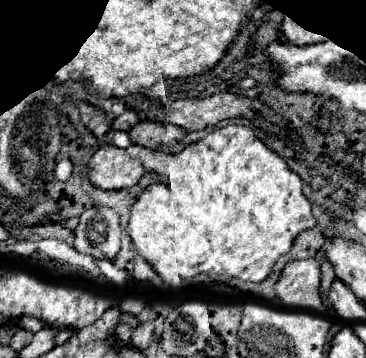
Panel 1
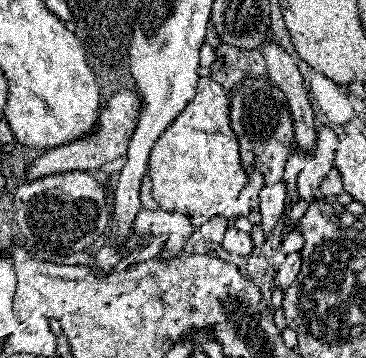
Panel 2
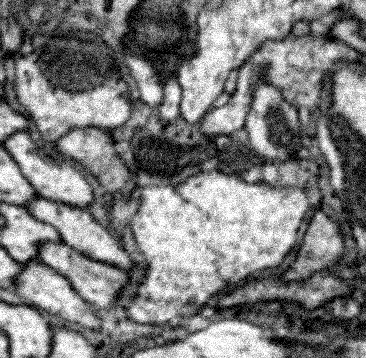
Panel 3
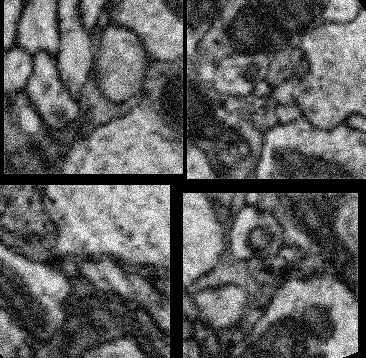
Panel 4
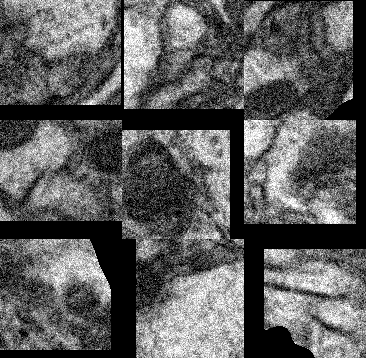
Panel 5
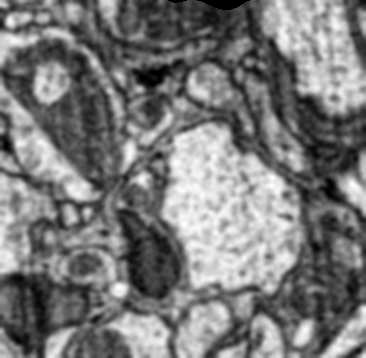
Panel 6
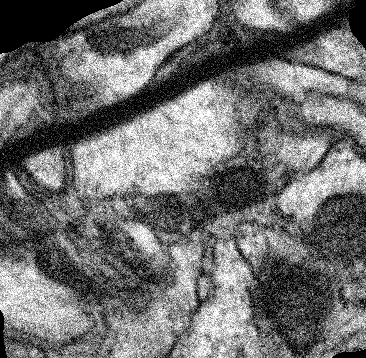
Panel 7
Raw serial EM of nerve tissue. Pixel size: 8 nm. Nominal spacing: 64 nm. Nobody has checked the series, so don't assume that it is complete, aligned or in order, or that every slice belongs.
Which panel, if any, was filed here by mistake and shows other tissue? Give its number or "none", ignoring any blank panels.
2

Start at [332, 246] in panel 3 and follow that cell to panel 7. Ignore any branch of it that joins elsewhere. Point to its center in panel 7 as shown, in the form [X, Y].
[44, 162]

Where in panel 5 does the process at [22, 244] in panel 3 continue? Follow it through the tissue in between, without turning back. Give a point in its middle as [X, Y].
[286, 311]

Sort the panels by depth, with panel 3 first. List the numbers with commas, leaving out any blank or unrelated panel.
3, 7, 5, 4, 6, 1

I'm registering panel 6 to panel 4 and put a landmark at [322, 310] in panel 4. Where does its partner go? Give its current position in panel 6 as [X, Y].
[123, 25]

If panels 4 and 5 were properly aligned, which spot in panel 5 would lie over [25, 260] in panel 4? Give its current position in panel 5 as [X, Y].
[105, 81]

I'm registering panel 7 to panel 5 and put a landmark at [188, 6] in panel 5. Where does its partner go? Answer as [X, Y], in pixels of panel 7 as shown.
[44, 188]

